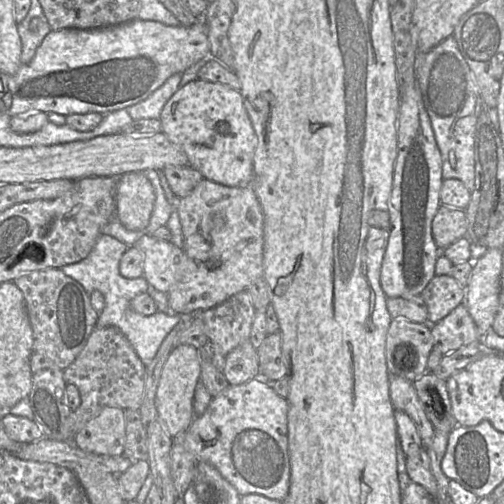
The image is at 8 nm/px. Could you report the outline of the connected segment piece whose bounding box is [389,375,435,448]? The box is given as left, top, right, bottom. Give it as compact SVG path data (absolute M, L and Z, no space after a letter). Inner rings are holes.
M389 375L390 399L395 410L405 412L414 422L422 446L427 448L434 436L434 427L427 418L412 381Z

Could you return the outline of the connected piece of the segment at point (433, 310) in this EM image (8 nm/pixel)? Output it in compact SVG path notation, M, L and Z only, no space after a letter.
M435 275L421 293L428 310L428 323L435 324L464 303L465 288L451 275Z

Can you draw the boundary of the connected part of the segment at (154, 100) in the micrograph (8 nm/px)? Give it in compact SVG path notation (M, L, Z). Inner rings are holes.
M182 73L170 76L163 85L143 101L125 108L133 120L158 119L168 100L180 88Z

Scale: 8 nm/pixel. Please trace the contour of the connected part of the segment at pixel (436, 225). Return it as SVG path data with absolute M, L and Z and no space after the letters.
M440 205L432 221L433 239L441 251L467 233L465 210Z

